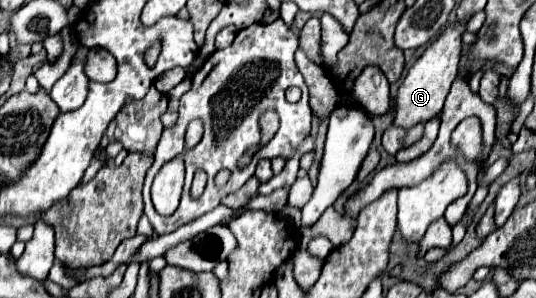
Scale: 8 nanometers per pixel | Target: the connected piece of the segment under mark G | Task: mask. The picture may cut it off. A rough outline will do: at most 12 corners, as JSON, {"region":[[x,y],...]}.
{"region":[[464,23],[450,25],[412,65],[394,125],[440,115],[458,73]]}

